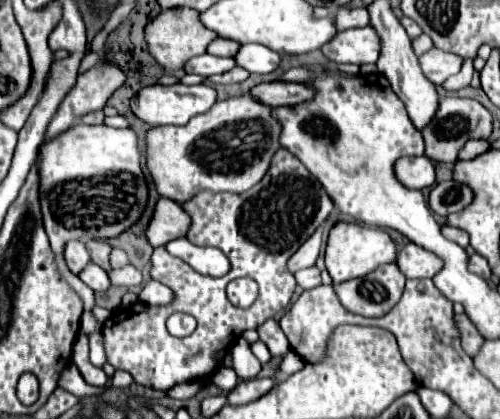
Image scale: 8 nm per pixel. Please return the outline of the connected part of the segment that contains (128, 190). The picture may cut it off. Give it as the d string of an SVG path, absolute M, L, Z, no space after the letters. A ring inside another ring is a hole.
M76 124L58 138L42 142L36 166L40 168L40 206L44 230L56 254L58 268L84 300L84 308L90 310L94 306L94 292L82 280L76 280L76 276L68 270L62 258L64 244L68 240L88 242L98 238L116 238L142 216L148 200L148 188L140 170L136 134L130 128L118 130L104 124Z

